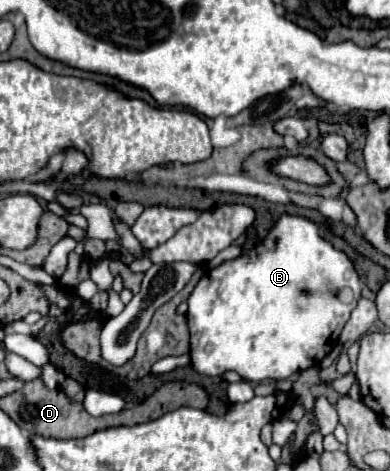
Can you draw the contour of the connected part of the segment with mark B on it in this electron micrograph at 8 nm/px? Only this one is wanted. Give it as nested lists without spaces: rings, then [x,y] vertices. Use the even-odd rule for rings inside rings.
[[[285,214],[285,216],[281,216],[281,220],[275,224],[275,228],[271,230],[271,234],[263,242],[259,242],[245,256],[239,256],[235,260],[227,260],[221,266],[213,268],[213,270],[207,270],[205,276],[195,286],[195,290],[191,292],[191,296],[187,300],[187,304],[189,304],[187,322],[189,322],[189,332],[191,332],[191,352],[189,352],[191,364],[193,364],[193,368],[199,374],[207,374],[207,376],[221,376],[221,374],[233,370],[243,380],[253,382],[253,384],[259,384],[259,382],[265,382],[265,380],[285,380],[285,378],[293,376],[295,372],[303,372],[309,366],[319,364],[323,360],[323,356],[325,356],[325,348],[327,348],[327,352],[331,352],[331,348],[335,346],[335,342],[337,342],[337,338],[341,334],[339,328],[343,328],[347,324],[353,308],[357,306],[359,296],[361,296],[361,282],[359,282],[359,276],[357,276],[351,260],[343,252],[335,250],[327,240],[323,240],[319,236],[317,224],[313,224],[311,220],[301,218],[301,216],[289,216],[289,214]],[[343,290],[349,290],[349,294],[347,294],[349,298],[347,300],[345,298],[341,300],[341,296],[339,296],[339,292],[343,292]]]

